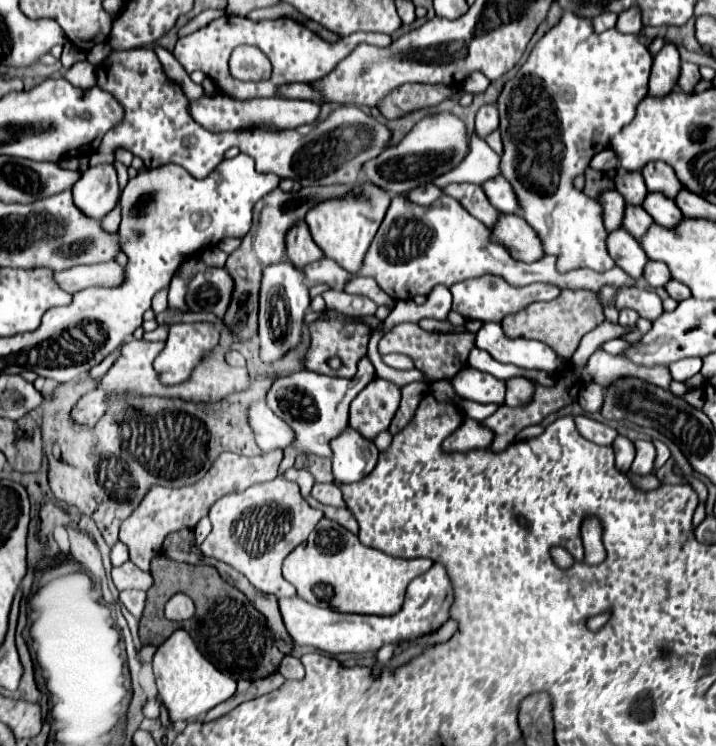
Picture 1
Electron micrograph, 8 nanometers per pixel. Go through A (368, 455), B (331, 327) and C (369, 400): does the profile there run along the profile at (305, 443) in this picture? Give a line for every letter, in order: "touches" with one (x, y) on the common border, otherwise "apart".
A: touches (333, 439)
B: touches (334, 375)
C: touches (354, 398)

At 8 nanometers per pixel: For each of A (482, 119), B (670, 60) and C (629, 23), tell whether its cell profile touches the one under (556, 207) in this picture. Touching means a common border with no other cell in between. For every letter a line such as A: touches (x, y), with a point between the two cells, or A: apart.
A: touches (498, 116)
B: touches (649, 76)
C: touches (625, 33)

